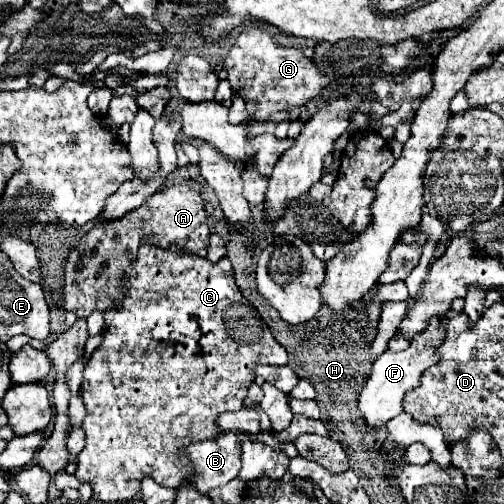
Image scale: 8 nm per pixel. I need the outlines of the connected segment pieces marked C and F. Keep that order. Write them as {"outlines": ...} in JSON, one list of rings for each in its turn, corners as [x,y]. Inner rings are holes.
{"outlines":[[[[142,237],[138,255],[136,259],[124,269],[124,299],[114,307],[104,311],[104,331],[102,331],[102,343],[94,351],[92,359],[88,361],[84,369],[84,379],[82,379],[82,399],[86,405],[86,417],[82,421],[82,429],[86,433],[86,447],[78,455],[78,467],[76,467],[76,477],[80,483],[90,483],[92,485],[92,499],[102,501],[102,503],[124,503],[128,499],[134,499],[140,493],[140,481],[144,477],[154,477],[160,485],[164,487],[180,487],[188,473],[192,473],[192,463],[188,457],[180,451],[186,449],[186,445],[194,441],[206,441],[214,439],[218,429],[216,429],[216,417],[224,411],[240,411],[242,401],[246,397],[248,387],[256,379],[256,365],[286,365],[288,363],[288,353],[286,349],[272,337],[270,329],[264,325],[256,309],[248,303],[248,299],[242,297],[240,289],[234,283],[234,271],[228,261],[228,257],[222,257],[218,263],[210,263],[204,257],[184,253],[178,245],[170,245],[168,249],[162,249],[158,245],[152,245],[146,237]]],[[[436,317],[430,325],[426,325],[424,333],[418,333],[410,347],[406,351],[398,351],[398,353],[392,353],[392,351],[384,351],[376,361],[374,361],[374,367],[372,367],[372,375],[368,377],[360,397],[358,397],[358,407],[366,419],[366,425],[370,429],[374,427],[382,427],[386,425],[392,417],[400,415],[404,411],[402,407],[402,401],[404,401],[404,395],[414,389],[422,377],[422,373],[434,365],[438,361],[438,351],[436,347],[440,347],[440,343],[444,341],[444,325],[442,325],[442,319],[444,317]]]]}

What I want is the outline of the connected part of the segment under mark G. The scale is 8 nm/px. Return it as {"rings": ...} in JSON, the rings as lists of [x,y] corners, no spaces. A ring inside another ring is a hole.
{"rings":[[[248,27],[240,33],[240,41],[230,49],[228,59],[224,61],[224,69],[228,71],[232,91],[246,103],[256,105],[256,109],[248,109],[252,119],[268,119],[276,111],[302,107],[332,83],[332,79],[322,73],[314,61],[304,55],[302,49],[280,47],[266,31],[258,27]]]}

